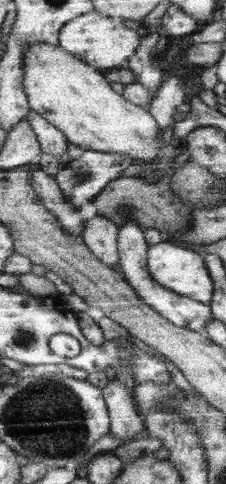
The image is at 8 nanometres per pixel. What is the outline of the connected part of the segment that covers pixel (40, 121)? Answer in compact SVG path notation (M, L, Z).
M32 109L25 120L31 122L45 153L53 154L55 157L68 155L67 149L69 149L70 141L63 131L55 127L46 117Z

